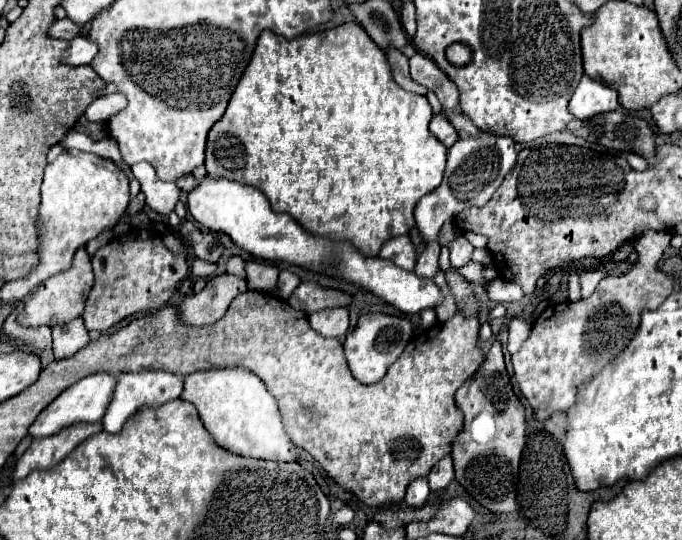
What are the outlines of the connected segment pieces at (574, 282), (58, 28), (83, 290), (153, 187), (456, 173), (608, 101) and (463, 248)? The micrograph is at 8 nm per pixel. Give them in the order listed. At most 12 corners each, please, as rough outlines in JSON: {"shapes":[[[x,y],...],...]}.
{"shapes":[[[577,274],[569,276],[567,292],[569,302],[581,298]],[[69,18],[51,26],[49,36],[73,40],[83,26]],[[79,248],[73,266],[23,304],[21,326],[61,326],[83,314],[95,282]],[[149,162],[131,170],[147,206],[169,216],[179,200],[175,182],[159,180]],[[463,114],[441,186],[415,208],[427,240],[415,274],[433,278],[437,234],[467,206],[487,204],[517,160],[511,138]],[[581,78],[569,102],[579,120],[619,108],[617,90]],[[463,236],[449,242],[451,264],[471,260],[471,244]]]}

